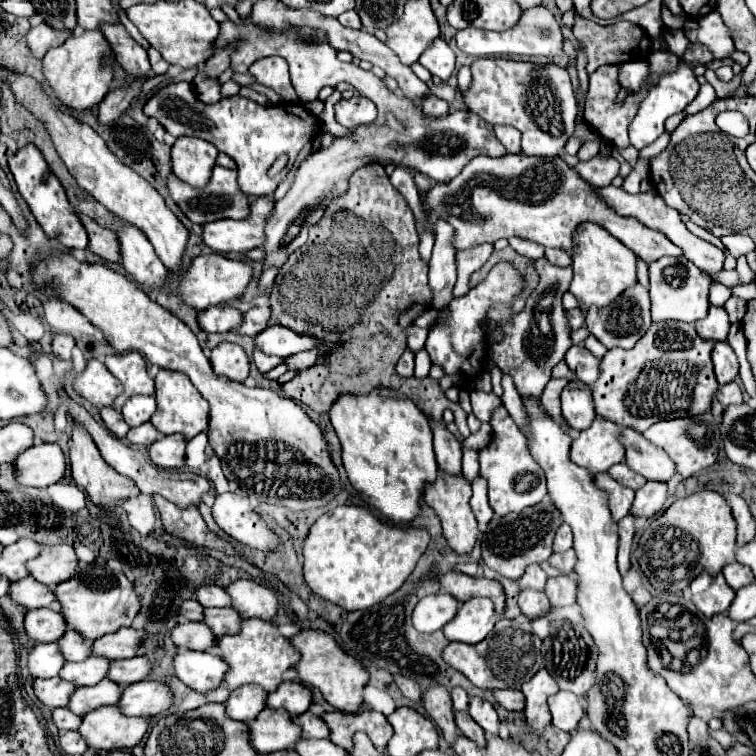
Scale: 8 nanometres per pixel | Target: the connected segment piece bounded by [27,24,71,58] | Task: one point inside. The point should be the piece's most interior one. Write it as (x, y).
(41, 38)

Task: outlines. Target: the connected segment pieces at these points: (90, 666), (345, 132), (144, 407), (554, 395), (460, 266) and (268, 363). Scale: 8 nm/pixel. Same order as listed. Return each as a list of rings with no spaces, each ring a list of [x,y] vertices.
[[[87,658],[83,662],[65,662],[59,672],[59,678],[73,682],[75,686],[93,686],[105,678],[109,670],[109,660]]]
[[[334,88],[333,94],[330,95],[324,102],[325,107],[319,120],[322,128],[333,134],[335,137],[347,137],[350,135],[350,130],[341,126],[335,119],[334,105],[342,98],[341,92]]]
[[[133,396],[123,406],[123,418],[133,428],[149,422],[155,410],[157,410],[157,404],[153,396]]]
[[[551,378],[551,382],[547,384],[547,388],[545,388],[543,396],[541,396],[541,408],[543,408],[543,412],[545,412],[547,416],[551,416],[563,430],[571,432],[571,428],[567,426],[565,418],[561,416],[561,404],[559,404],[559,394],[561,394],[561,390],[567,386],[567,382],[569,382],[569,380],[555,380],[555,378]]]
[[[479,244],[475,248],[467,248],[467,250],[457,252],[457,274],[459,274],[459,278],[457,278],[457,284],[453,288],[455,298],[469,292],[469,276],[489,260],[491,252],[493,252],[493,244]]]
[[[253,352],[253,362],[255,362],[259,372],[269,372],[277,364],[281,364],[283,358],[279,358],[279,356],[265,356],[263,352]]]

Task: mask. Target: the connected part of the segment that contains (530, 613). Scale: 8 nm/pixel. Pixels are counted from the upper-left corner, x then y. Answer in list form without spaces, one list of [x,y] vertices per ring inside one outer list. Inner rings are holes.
[[[523,590],[519,594],[519,610],[525,618],[529,620],[535,620],[535,618],[541,618],[543,612],[549,610],[549,600],[543,592],[537,592],[537,590]]]

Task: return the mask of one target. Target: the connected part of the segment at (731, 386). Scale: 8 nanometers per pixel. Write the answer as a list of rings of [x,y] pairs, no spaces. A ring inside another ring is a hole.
[[[729,382],[725,386],[719,386],[717,390],[717,400],[723,404],[723,408],[731,406],[731,404],[741,404],[741,388],[737,386],[737,382]]]

